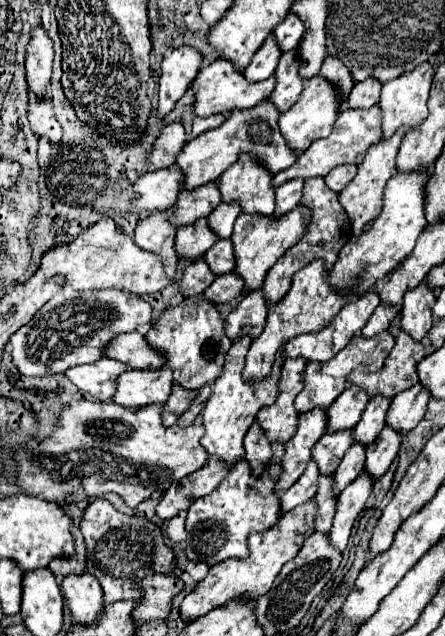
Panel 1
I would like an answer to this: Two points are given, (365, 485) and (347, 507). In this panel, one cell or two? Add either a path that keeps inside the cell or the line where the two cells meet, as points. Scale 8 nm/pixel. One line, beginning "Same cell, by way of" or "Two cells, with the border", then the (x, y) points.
Same cell, by way of (355, 489)

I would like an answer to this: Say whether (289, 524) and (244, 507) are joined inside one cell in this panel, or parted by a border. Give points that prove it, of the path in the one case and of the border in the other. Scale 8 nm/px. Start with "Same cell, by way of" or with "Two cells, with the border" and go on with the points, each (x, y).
Two cells, with the border (211, 567), (228, 559), (246, 559), (249, 555), (248, 537), (250, 533), (254, 531), (264, 532), (274, 528), (275, 524), (279, 523), (282, 513)

